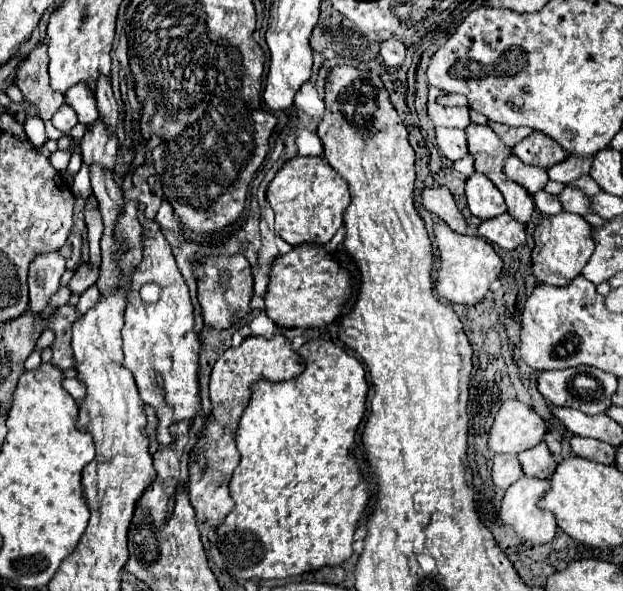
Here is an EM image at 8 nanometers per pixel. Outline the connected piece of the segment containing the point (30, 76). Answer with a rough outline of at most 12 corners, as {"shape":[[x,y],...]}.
{"shape":[[46,41],[18,67],[16,85],[48,121],[64,97],[50,87]]}

